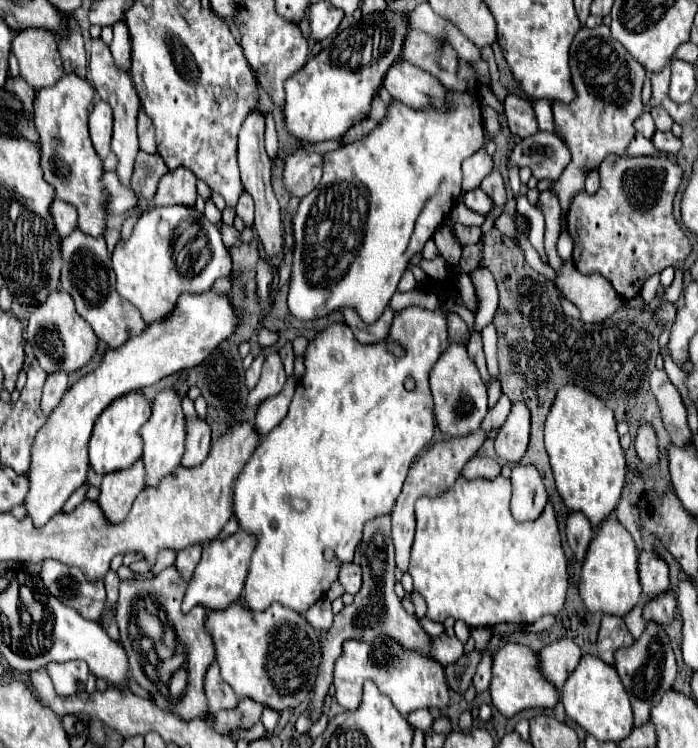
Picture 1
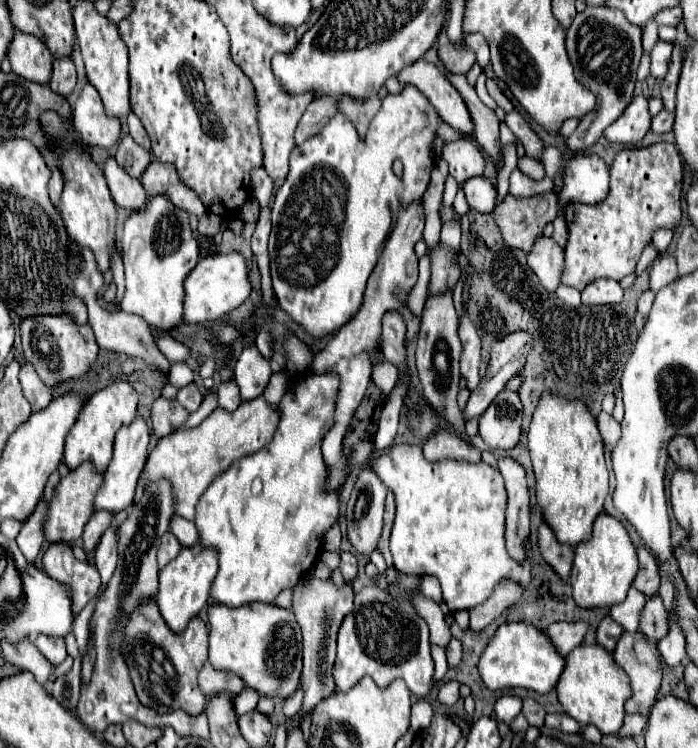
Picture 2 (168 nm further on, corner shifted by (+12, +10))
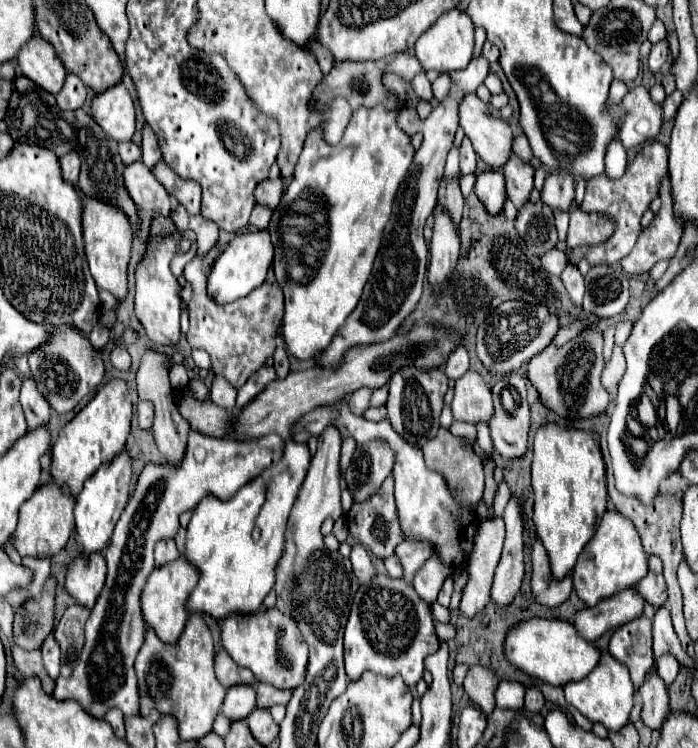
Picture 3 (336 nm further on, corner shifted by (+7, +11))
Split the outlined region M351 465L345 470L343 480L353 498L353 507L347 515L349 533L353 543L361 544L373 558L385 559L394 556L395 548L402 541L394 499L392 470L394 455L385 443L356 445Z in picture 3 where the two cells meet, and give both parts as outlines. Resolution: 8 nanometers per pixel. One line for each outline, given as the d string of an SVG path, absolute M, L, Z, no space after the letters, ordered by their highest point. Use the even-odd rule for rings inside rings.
M385 443L356 445L351 465L343 480L354 503L365 503L376 496L383 482L392 475L394 455Z
M392 475L386 478L376 496L365 503L353 503L346 523L353 543L361 544L373 558L385 559L394 556L395 548L402 541L402 532L398 524Z

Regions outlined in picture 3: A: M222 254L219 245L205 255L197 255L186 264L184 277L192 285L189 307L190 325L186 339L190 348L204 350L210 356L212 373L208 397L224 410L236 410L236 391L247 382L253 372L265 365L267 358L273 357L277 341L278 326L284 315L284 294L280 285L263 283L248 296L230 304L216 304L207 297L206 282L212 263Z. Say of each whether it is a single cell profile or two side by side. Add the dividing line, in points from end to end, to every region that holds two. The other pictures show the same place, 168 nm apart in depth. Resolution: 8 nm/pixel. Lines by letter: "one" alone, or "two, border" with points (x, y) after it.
A: two, border (212, 376), (221, 375), (236, 390)

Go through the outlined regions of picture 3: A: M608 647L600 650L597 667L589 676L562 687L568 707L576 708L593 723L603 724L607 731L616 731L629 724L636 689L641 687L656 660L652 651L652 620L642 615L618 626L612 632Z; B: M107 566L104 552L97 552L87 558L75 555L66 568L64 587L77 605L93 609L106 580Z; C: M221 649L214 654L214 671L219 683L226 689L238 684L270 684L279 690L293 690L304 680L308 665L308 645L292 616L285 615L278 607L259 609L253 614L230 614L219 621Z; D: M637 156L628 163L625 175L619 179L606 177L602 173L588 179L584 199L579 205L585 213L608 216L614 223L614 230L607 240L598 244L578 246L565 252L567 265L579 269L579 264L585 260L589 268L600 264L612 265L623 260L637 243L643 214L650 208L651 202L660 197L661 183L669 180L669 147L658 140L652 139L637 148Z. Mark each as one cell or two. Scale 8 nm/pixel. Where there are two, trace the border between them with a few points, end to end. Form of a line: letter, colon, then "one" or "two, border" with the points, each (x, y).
A: two, border (608, 650), (627, 669), (630, 680), (636, 688)
B: one
C: two, border (221, 648), (238, 665), (246, 667), (258, 681)
D: one

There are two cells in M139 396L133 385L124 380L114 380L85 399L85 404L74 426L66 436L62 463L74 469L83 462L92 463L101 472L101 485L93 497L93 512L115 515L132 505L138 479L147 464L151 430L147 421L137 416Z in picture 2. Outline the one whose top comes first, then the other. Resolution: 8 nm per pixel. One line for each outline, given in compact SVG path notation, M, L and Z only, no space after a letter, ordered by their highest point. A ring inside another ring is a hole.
M114 380L110 385L96 391L89 399L85 399L74 426L66 436L62 463L71 470L83 462L89 462L95 471L104 472L109 458L112 458L116 432L122 426L132 424L137 417L138 400L138 392L134 390L133 385L124 380Z
M135 417L132 424L122 426L113 442L112 458L109 458L108 465L104 472L101 472L101 485L98 486L95 497L93 497L93 512L107 512L115 515L124 511L132 505L138 479L142 477L143 470L147 464L151 430L142 417Z

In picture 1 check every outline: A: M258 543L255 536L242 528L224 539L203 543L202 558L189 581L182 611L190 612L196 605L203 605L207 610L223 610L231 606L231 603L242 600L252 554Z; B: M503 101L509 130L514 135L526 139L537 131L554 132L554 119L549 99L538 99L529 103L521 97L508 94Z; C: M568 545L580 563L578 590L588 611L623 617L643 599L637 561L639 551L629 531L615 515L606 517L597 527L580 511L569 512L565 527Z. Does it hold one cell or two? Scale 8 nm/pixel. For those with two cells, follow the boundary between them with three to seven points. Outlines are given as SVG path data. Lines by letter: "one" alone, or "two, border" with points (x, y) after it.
A: one
B: two, border (531, 103), (535, 117), (539, 130)
C: two, border (596, 527), (588, 545), (580, 563)

